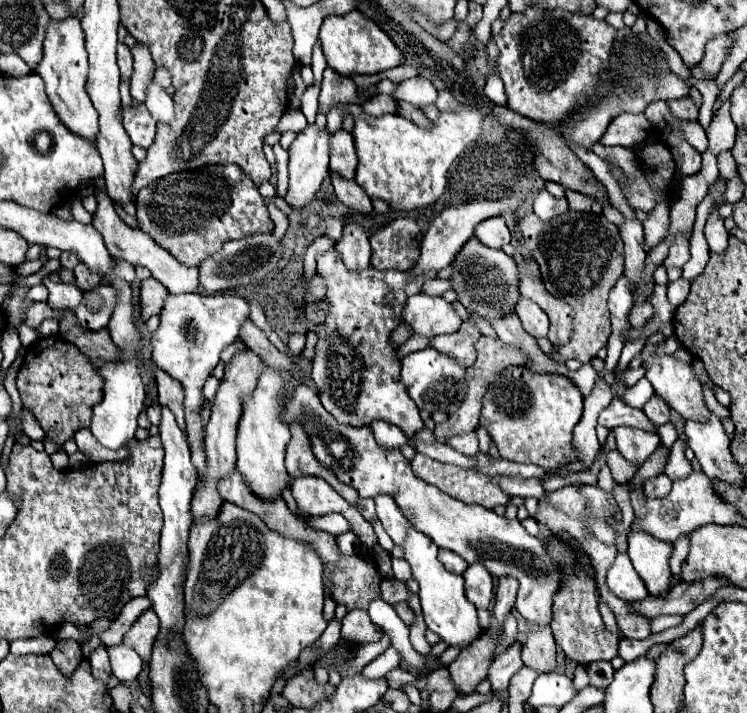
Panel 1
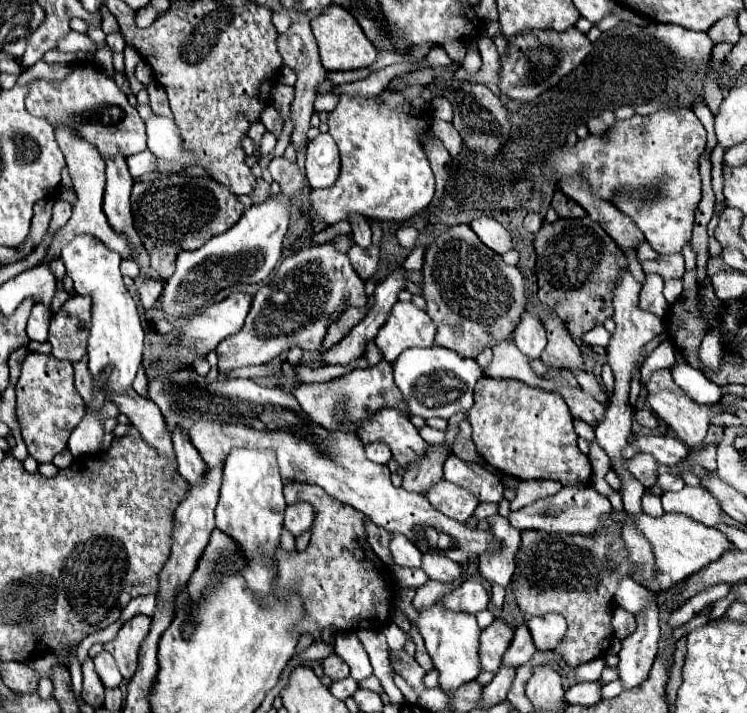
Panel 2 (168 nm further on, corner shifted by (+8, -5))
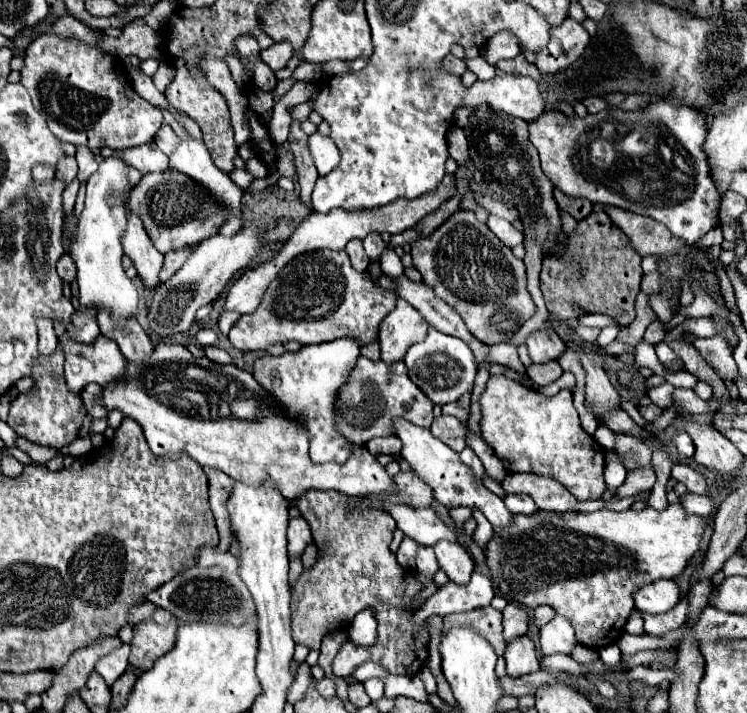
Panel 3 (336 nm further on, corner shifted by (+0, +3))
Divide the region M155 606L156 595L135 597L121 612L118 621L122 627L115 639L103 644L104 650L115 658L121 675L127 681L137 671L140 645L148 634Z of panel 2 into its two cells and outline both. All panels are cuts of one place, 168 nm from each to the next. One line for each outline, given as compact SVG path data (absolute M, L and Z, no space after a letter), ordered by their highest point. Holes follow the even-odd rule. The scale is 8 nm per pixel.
M156 595L135 597L128 606L122 610L118 621L122 624L130 621L136 615L148 615L152 617L156 606Z
M136 615L122 624L115 639L104 643L103 648L113 655L123 678L130 681L138 668L141 642L145 640L151 623L148 615Z

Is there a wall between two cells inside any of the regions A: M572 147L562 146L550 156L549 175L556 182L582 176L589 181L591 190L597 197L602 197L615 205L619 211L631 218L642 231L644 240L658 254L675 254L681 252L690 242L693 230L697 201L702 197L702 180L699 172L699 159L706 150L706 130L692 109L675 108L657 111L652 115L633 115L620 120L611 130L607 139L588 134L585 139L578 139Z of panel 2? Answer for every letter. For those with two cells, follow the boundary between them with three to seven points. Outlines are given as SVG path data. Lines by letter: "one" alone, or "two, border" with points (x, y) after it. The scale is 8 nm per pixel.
A: one

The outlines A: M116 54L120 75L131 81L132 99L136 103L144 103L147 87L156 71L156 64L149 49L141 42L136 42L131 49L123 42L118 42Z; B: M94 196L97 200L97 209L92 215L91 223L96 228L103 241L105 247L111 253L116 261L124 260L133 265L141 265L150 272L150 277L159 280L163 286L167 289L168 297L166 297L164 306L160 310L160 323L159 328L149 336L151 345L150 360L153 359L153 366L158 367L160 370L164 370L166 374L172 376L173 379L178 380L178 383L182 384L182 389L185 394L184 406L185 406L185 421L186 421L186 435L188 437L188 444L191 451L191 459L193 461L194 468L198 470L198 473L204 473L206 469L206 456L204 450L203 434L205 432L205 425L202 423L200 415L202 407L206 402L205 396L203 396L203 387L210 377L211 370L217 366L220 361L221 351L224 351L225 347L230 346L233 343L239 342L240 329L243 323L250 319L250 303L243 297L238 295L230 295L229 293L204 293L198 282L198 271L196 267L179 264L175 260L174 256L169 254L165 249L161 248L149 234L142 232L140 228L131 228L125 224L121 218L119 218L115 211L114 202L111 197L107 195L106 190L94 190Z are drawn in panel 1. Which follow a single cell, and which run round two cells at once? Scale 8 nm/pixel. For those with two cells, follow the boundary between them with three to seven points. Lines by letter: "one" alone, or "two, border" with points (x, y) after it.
A: two, border (131, 49), (130, 54), (133, 61), (130, 78)
B: two, border (202, 292), (182, 291), (180, 293), (169, 293)

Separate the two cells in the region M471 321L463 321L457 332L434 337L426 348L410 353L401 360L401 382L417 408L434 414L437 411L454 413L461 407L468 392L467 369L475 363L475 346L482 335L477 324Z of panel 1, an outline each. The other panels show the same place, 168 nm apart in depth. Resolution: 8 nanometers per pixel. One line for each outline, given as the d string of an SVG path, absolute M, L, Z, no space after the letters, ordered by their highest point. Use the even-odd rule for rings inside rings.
M465 320L459 330L451 334L444 334L430 340L430 346L438 352L446 352L457 359L457 363L469 369L477 358L476 342L482 333L475 322Z
M428 345L423 350L410 353L401 360L401 382L407 389L407 394L417 408L427 410L427 412L443 411L454 413L461 407L462 400L468 392L467 369L462 364L457 363L453 355L446 352L438 352Z

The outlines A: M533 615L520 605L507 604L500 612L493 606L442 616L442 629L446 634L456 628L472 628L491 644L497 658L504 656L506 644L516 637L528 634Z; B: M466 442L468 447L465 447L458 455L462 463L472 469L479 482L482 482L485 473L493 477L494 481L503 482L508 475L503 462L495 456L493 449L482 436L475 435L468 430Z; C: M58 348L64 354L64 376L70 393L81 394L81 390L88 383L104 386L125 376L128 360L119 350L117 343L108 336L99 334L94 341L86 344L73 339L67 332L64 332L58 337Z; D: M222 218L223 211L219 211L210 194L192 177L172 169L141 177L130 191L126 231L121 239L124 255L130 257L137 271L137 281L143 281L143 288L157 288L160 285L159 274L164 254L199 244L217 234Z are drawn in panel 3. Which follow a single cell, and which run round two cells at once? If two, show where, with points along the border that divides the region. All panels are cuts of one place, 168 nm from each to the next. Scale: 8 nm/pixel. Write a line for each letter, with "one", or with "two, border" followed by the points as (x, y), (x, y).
A: two, border (502, 612), (501, 633), (507, 642)
B: two, border (468, 445), (479, 459), (486, 472)
C: one
D: two, border (127, 209), (141, 222), (152, 245), (164, 253)

